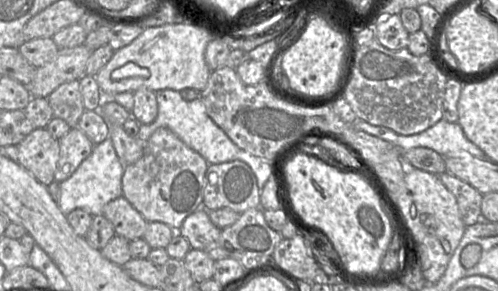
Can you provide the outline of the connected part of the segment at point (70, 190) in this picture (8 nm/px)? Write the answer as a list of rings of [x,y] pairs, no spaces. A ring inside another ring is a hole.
[[[110,137],[94,145],[91,154],[80,164],[77,170],[59,184],[58,206],[62,213],[67,216],[75,209],[82,209],[92,216],[103,215],[105,205],[123,195],[122,177],[124,168],[125,165],[121,163],[117,156]]]

